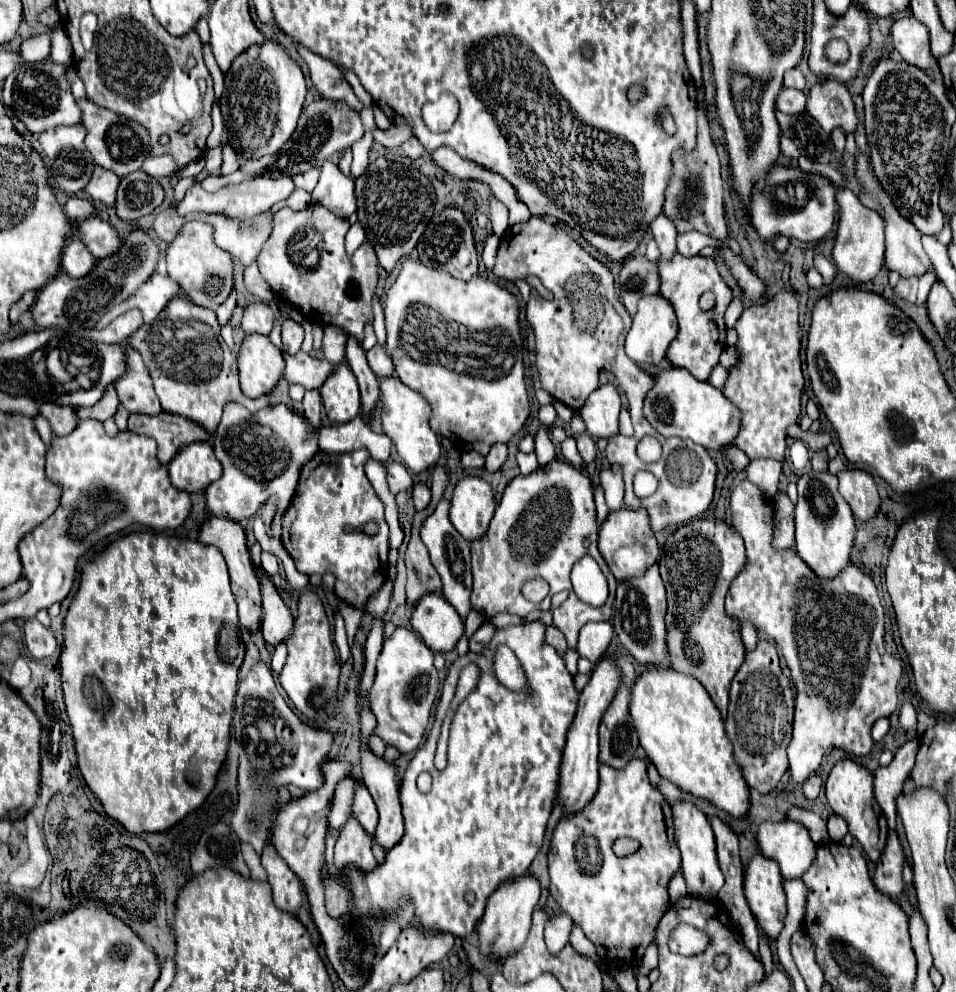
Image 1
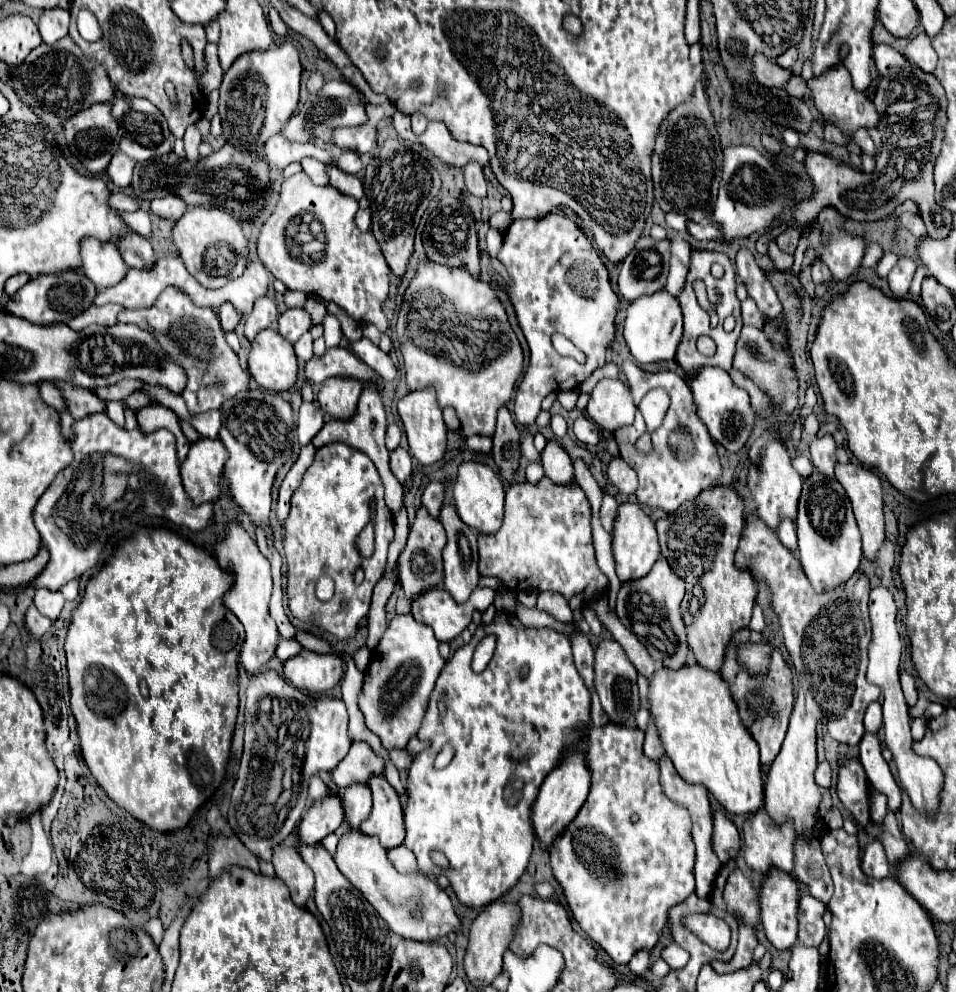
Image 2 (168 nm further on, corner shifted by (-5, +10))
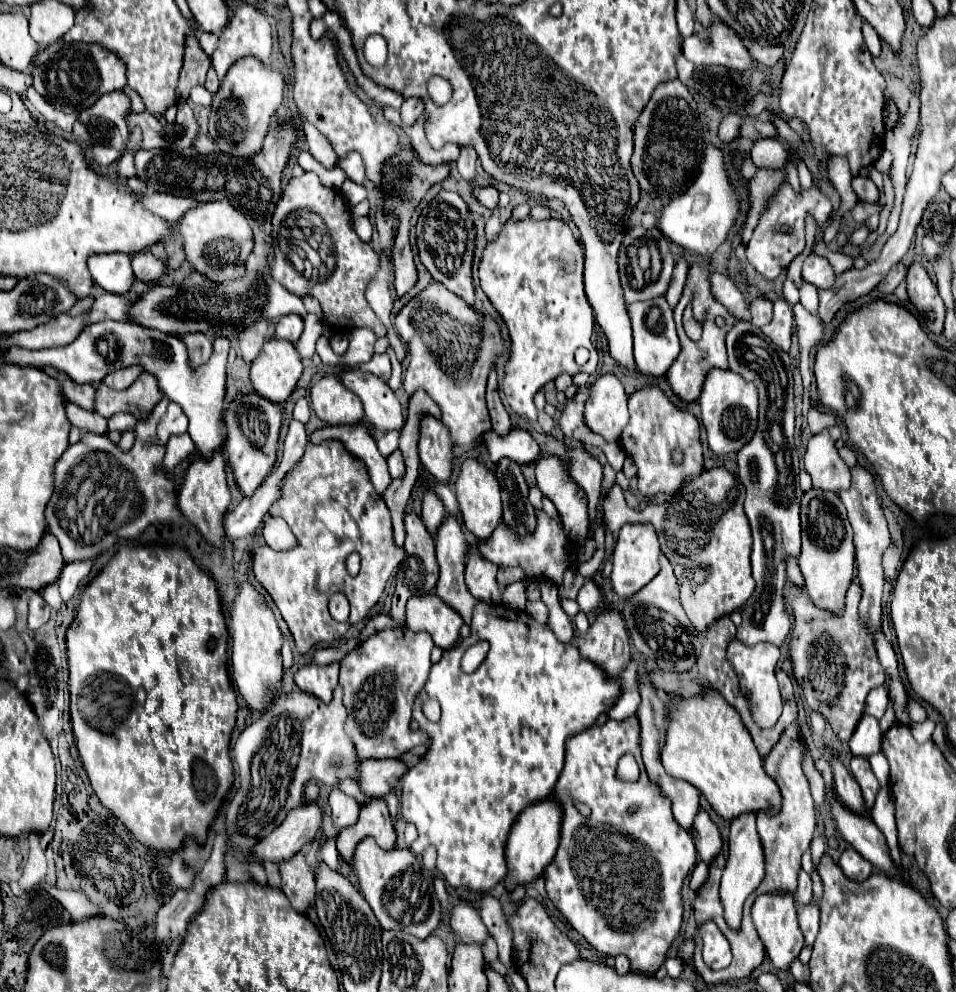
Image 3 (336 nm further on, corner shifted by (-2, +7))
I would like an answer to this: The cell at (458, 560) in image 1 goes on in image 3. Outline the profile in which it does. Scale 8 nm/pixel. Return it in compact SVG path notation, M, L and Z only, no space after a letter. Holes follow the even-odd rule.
M447 516L435 536L435 546L437 546L437 562L439 562L439 582L435 586L437 596L449 604L455 612L459 612L459 616L463 618L465 624L471 622L471 614L473 614L473 606L477 604L477 600L471 596L471 592L465 586L463 580L463 570L465 570L465 548L467 548L467 540L463 534L463 528L459 526L459 522L453 516Z

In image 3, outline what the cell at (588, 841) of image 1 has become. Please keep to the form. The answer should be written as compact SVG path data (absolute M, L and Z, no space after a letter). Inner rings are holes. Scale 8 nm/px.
M629 716L619 722L607 720L603 726L593 724L569 736L565 744L565 766L551 796L563 808L563 824L557 854L543 874L549 900L565 920L605 956L625 954L633 970L657 970L679 934L683 920L681 888L689 870L697 864L697 850L691 834L673 820L671 802L645 772L639 750L637 718ZM625 752L631 752L639 764L641 774L637 782L623 782L617 778L617 760ZM573 800L587 804L591 814L579 814Z

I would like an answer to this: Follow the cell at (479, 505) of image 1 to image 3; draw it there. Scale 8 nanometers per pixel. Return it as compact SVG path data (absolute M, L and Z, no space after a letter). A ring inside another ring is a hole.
M467 460L463 462L457 482L455 482L455 494L457 502L463 512L463 526L477 536L477 540L487 540L497 524L501 522L503 516L503 506L501 506L501 492L499 492L499 482L493 472L489 472L483 464L477 460Z

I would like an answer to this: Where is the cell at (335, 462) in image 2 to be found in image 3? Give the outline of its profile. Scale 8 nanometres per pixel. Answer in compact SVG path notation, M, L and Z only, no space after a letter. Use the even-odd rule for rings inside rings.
M323 440L321 444L307 442L307 452L303 454L301 464L295 466L291 474L287 474L281 500L277 500L271 506L269 514L281 516L289 524L291 532L297 538L297 546L287 552L277 552L271 550L269 546L257 546L251 556L253 574L277 604L283 620L287 622L293 634L297 652L307 654L319 642L333 642L343 638L351 624L367 616L367 612L377 604L379 596L383 594L387 578L393 574L393 570L397 570L397 566L405 558L405 550L399 548L393 540L391 516L387 512L383 498L375 492L375 488L371 488L363 464L359 464L359 460L355 460L339 440ZM349 552L357 552L361 556L359 578L349 576L345 568L345 558ZM331 584L341 586L351 604L351 614L343 624L335 622L327 610L327 600L329 600L327 588Z

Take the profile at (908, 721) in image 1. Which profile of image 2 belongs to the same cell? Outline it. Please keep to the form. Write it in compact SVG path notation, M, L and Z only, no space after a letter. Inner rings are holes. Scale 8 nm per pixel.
M906 671L900 673L900 683L902 683L902 691L904 691L904 697L906 697L906 703L912 707L916 703L916 685L914 685L914 677L908 675Z

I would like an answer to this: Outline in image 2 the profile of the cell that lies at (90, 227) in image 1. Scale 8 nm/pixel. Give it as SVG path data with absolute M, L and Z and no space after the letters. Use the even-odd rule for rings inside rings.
M130 229L130 233L126 233L126 237L120 237L116 241L116 245L128 267L142 269L142 267L154 265L154 261L156 261L150 241L132 229Z

